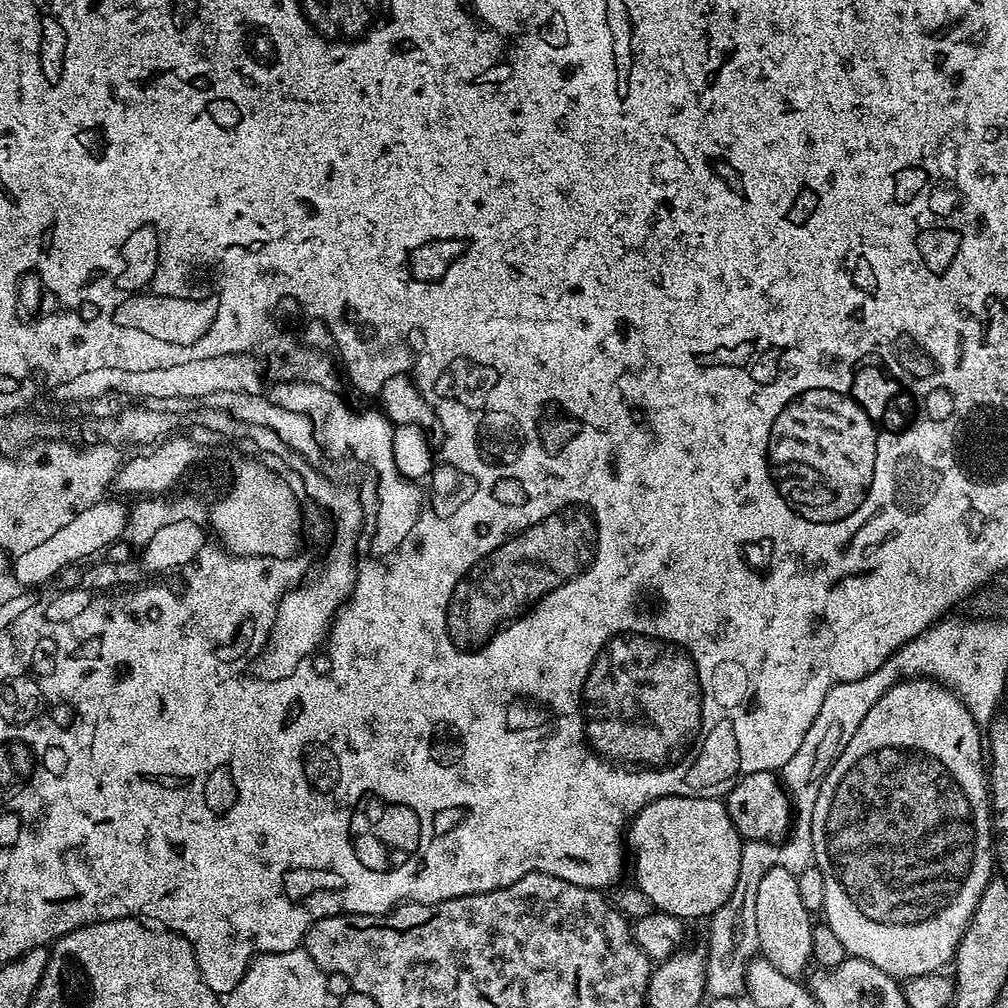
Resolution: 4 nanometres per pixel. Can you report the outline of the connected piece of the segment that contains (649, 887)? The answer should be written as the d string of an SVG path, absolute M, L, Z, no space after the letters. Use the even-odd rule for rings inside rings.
M663 796L650 802L638 815L632 817L626 829L626 844L630 849L631 871L632 868L636 871L635 887L643 890L646 898L650 898L653 909L677 916L682 921L691 922L691 920L698 919L699 916L711 917L712 913L718 910L718 906L722 906L726 902L726 898L730 898L730 894L734 894L734 882L738 882L738 866L742 866L742 850L745 841L738 834L738 830L728 813L728 805L723 799L710 796Z

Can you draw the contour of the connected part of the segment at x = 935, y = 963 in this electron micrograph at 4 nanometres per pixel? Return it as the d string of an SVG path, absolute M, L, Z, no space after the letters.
M927 678L903 680L898 686L886 690L870 714L862 718L862 726L854 730L854 738L842 750L834 766L824 775L822 790L818 790L818 802L814 802L812 837L814 838L814 864L825 879L823 919L838 934L849 956L857 956L897 978L941 971L944 963L956 955L956 947L978 906L978 898L994 876L994 837L990 811L990 789L986 779L986 752L982 747L982 729L974 722L970 710L950 688Z

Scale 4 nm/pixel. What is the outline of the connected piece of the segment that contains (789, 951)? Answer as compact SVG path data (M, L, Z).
M781 868L766 870L762 882L758 882L754 918L758 918L759 955L768 960L774 970L782 970L782 974L787 976L803 977L809 971L808 964L813 963L810 934L814 920L806 907L802 906L797 876Z

